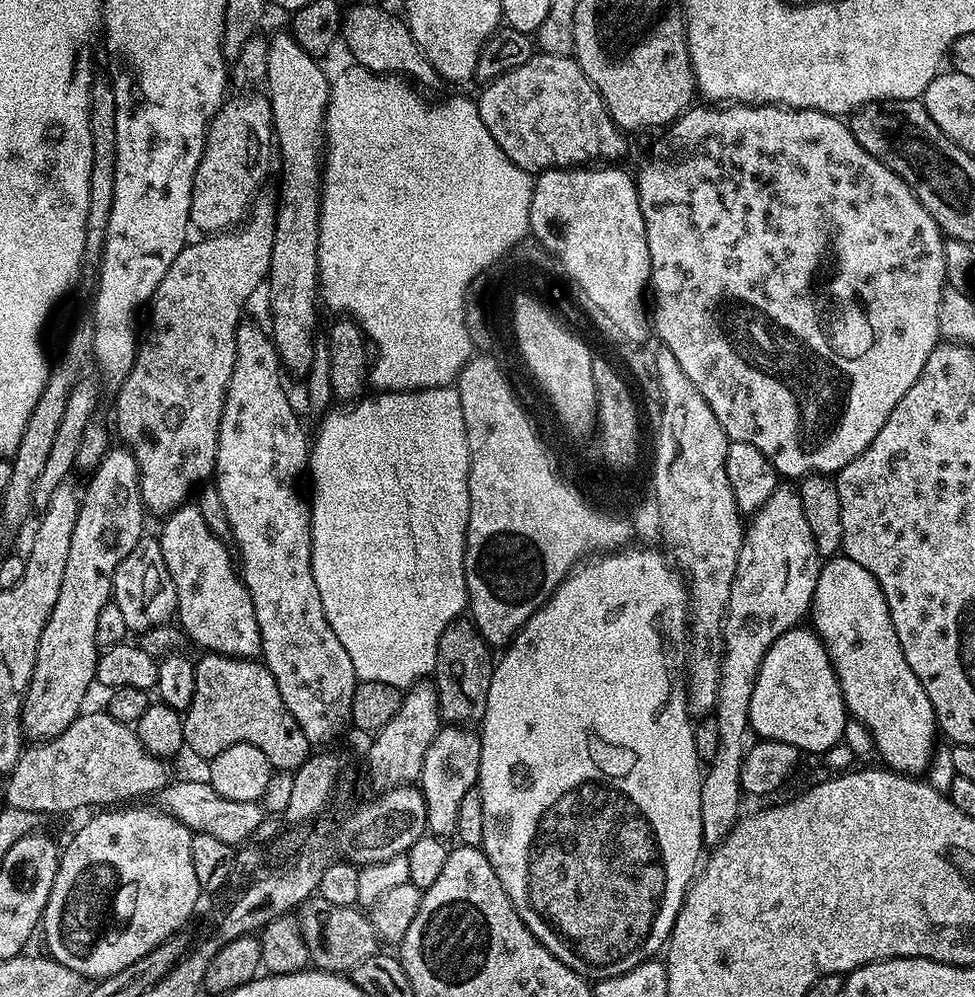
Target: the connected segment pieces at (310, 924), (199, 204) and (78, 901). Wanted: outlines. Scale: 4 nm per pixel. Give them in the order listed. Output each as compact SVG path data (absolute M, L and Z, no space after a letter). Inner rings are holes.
M313 898L300 905L300 933L310 950L311 963L321 972L351 974L358 962L377 955L378 937L372 921L365 913L363 916L359 911L363 912L356 906L334 906L334 902L319 898Z
M236 94L233 98L225 99L221 109L212 117L211 124L208 125L208 137L204 143L204 153L200 159L198 170L194 174L194 186L192 187L192 201L190 202L190 224L193 229L201 228L201 233L215 234L231 229L233 226L239 225L245 219L246 213L249 211L250 205L256 199L258 193L261 191L264 179L268 176L268 163L273 163L274 160L274 133L272 131L272 107L268 101L267 95L260 94L260 96L248 96L252 94Z
M136 806L97 811L97 816L90 817L73 834L72 841L63 845L58 874L44 907L42 933L48 943L47 955L62 962L62 966L70 966L70 970L78 970L85 978L113 976L150 954L183 929L180 927L191 918L196 903L202 899L190 858L192 831L155 807L132 807Z

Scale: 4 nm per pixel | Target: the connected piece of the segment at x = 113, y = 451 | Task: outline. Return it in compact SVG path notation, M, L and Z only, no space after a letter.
M119 446L109 447L108 452L100 460L100 465L91 473L92 476L88 480L88 493L83 493L80 501L80 509L78 510L78 518L74 522L74 535L70 538L70 554L66 554L66 574L62 578L62 590L58 590L58 602L54 602L54 610L50 614L50 618L46 622L46 626L42 630L42 638L38 642L38 654L34 662L34 674L28 683L28 690L24 695L24 705L20 711L20 726L29 741L39 742L52 740L56 735L60 735L72 722L74 722L82 712L84 707L84 699L88 696L88 691L94 688L96 679L96 662L98 659L98 649L96 646L96 633L98 623L98 610L102 610L102 606L106 606L112 600L112 579L118 570L118 566L122 562L122 558L126 558L126 554L130 554L130 550L134 550L134 546L138 546L138 542L146 535L144 528L144 516L146 517L146 509L142 501L140 501L140 475L138 474L138 462L134 458L134 454L129 452L127 447Z

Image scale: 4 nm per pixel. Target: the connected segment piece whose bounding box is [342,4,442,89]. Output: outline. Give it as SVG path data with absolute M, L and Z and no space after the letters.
M360 4L349 12L347 9L342 16L342 44L352 51L352 56L356 59L353 61L370 72L403 74L421 89L441 87L439 74L418 46L418 42L414 42L407 23L399 15L396 16L391 16L390 13L383 12L372 4Z

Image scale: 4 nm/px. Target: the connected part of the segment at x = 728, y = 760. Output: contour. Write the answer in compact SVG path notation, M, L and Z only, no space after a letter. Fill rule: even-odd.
M777 486L777 488L774 490L774 494L772 494L768 501L764 503L763 507L761 507L759 511L757 511L751 517L751 520L745 529L742 550L739 552L738 567L735 570L734 582L731 584L730 602L727 604L727 614L724 616L723 664L720 667L718 698L716 699L716 707L714 709L714 719L716 719L718 722L719 744L717 753L714 754L714 758L708 762L706 773L703 775L700 783L703 840L705 845L710 848L716 847L725 840L727 834L737 823L742 814L742 809L740 809L740 798L743 799L744 793L741 788L740 770L743 764L746 745L748 742L748 739L746 740L746 734L748 735L749 731L748 720L750 697L754 690L754 683L757 682L757 676L761 669L762 659L766 656L766 651L769 650L770 646L774 646L774 642L777 640L777 638L779 638L779 636L786 634L792 628L797 627L797 625L803 621L800 619L802 619L803 616L805 619L805 617L809 615L812 607L812 599L814 598L814 590L818 586L820 566L822 563L820 551L814 546L814 534L810 534L810 525L806 522L806 514L802 510L802 498L800 497L799 491L797 491L795 487L784 488L784 486Z

